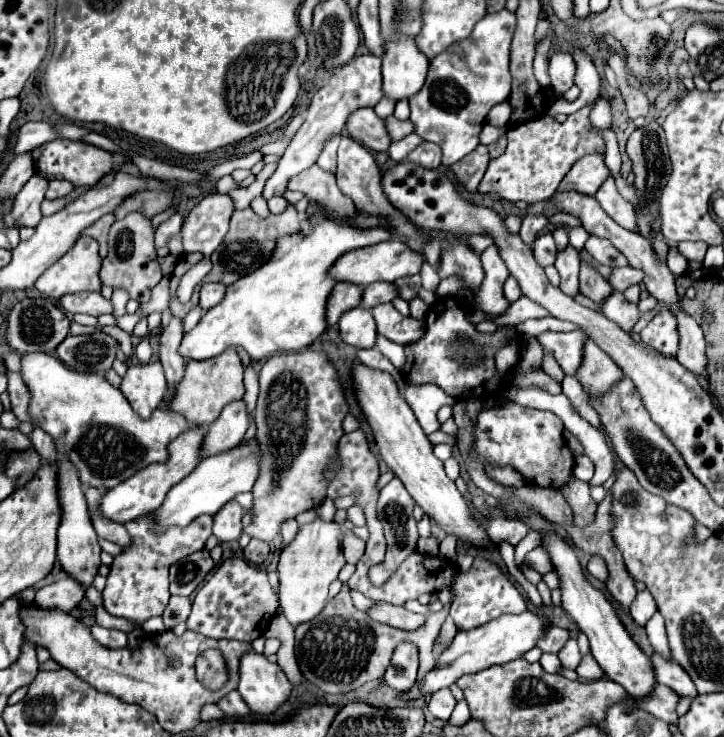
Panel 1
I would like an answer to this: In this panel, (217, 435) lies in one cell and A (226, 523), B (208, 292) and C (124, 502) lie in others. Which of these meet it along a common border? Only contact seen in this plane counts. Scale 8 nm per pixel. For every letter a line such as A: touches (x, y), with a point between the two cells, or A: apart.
A: apart
B: apart
C: touches (200, 444)

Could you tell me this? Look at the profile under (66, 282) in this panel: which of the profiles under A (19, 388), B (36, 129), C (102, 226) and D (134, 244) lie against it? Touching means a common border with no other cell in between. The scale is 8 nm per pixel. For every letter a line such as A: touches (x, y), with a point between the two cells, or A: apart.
A: apart
B: apart
C: touches (97, 242)
D: touches (99, 271)

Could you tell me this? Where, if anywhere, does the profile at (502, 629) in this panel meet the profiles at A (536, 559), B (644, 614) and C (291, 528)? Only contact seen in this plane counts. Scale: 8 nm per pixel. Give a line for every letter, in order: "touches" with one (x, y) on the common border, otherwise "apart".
A: apart
B: apart
C: apart

